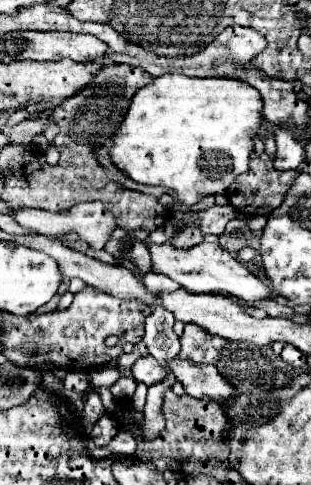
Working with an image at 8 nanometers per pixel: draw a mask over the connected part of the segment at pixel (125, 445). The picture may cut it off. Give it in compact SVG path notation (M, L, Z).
M120 429L107 446L98 447L90 440L86 442L86 446L88 446L88 450L92 450L92 454L96 454L96 458L104 458L110 453L120 453L134 457L137 439L129 432Z

